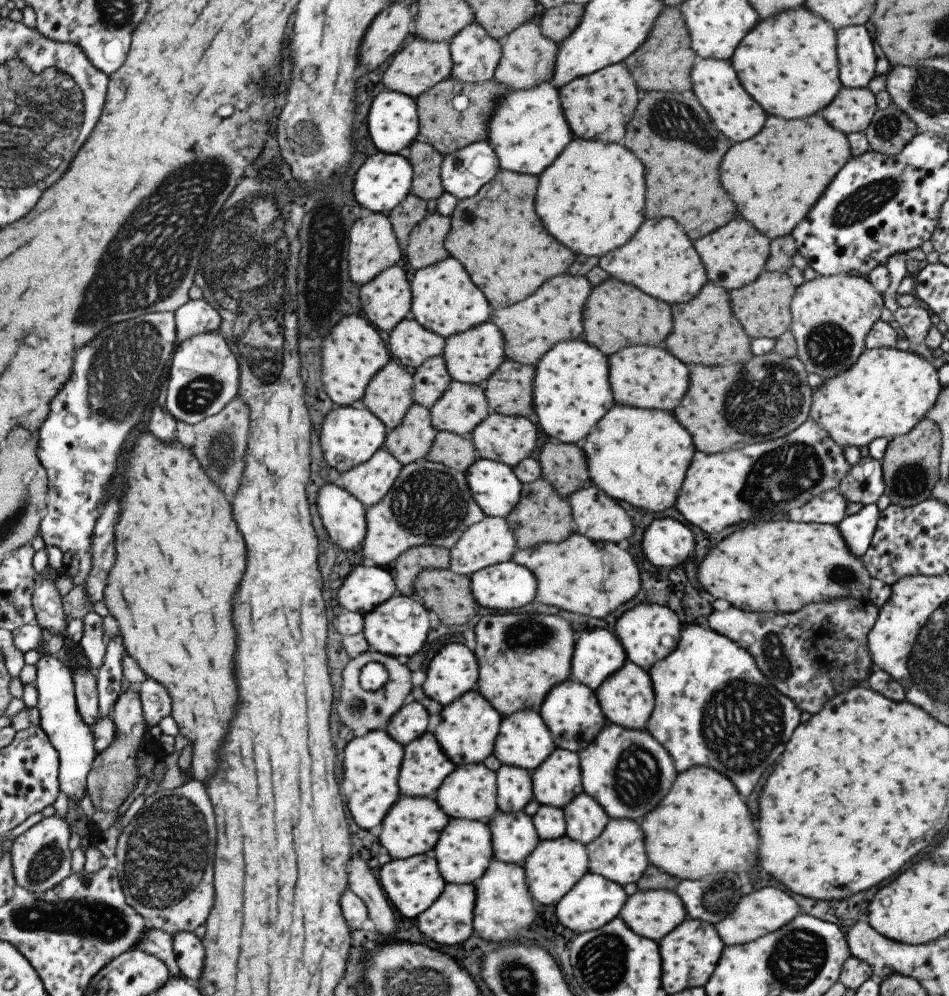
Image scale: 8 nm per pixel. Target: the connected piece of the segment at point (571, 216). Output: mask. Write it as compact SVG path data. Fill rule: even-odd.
M574 138L538 177L534 197L535 214L539 216L545 230L563 246L577 252L575 255L599 259L607 252L623 246L644 222L643 194L646 192L641 162L621 145L603 143L599 140Z

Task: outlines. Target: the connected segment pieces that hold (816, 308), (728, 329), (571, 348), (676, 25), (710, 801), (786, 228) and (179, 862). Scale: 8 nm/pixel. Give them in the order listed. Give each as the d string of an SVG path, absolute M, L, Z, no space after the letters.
M858 274L815 276L813 280L807 280L796 287L790 302L789 332L797 342L797 358L803 362L806 373L813 373L821 380L829 380L851 368L863 352L865 336L870 332L871 326L879 320L883 307L882 296L873 289L865 277Z
M707 282L700 290L693 296L692 300L685 302L685 304L671 305L671 316L673 316L673 330L667 336L663 343L663 348L669 352L674 358L677 358L682 364L687 366L719 366L729 365L739 360L749 360L751 356L751 339L749 339L741 324L735 319L731 313L728 292L720 288L718 285Z
M583 340L555 344L534 366L533 420L551 439L579 444L615 404L608 380L608 358Z
M665 7L657 16L648 38L622 64L627 68L639 93L647 91L682 93L692 89L690 71L699 58L690 48L688 31L677 7Z
M695 766L687 772L677 774L663 800L653 808L653 812L647 812L639 824L643 830L645 855L649 865L677 879L697 880L715 872L743 872L749 860L753 860L755 850L759 846L753 820L749 816L747 806L739 800L737 790L725 776L717 774L707 766Z
M819 113L797 120L781 120L767 115L763 128L748 140L733 143L719 166L720 184L733 200L737 212L743 220L751 224L757 232L770 242L775 238L790 235L793 228L807 216L831 178L851 157L847 135L832 128Z
M193 780L178 788L150 790L142 808L124 828L118 843L115 870L127 903L145 918L150 928L159 928L173 936L179 932L195 932L199 926L206 924L215 904L215 848L217 820L203 782Z

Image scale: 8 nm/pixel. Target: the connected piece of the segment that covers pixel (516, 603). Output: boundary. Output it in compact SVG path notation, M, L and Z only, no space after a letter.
M514 561L482 568L469 578L471 593L478 607L515 610L535 600L535 576L529 568Z

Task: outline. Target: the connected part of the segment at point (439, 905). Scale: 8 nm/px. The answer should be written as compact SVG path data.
M446 883L439 897L417 916L417 929L419 932L433 940L435 944L459 944L471 936L473 912L475 908L475 888L473 884Z

